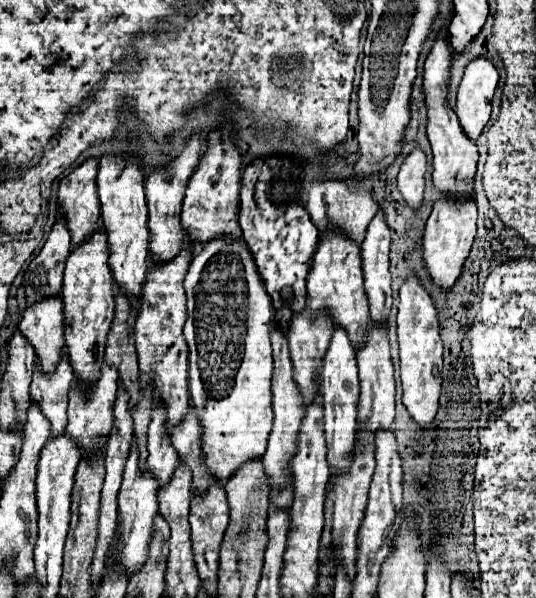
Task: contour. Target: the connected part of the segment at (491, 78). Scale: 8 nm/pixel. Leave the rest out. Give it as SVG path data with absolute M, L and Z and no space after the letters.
M476 58L466 66L462 84L458 88L456 116L464 134L470 140L478 140L484 126L490 120L492 98L498 84L498 72L486 58Z

